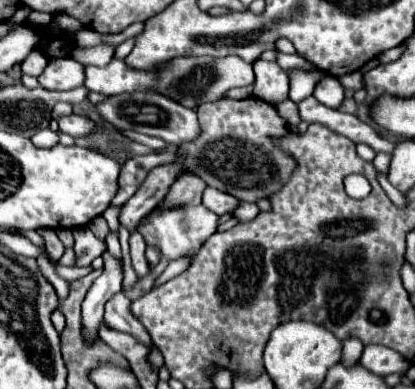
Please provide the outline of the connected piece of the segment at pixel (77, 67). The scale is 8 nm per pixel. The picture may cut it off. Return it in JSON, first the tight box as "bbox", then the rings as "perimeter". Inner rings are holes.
{"bbox":[37,58,83,90],"perimeter":[[[53,58],[37,80],[39,86],[47,90],[69,90],[83,86],[83,64],[73,58]]]}

